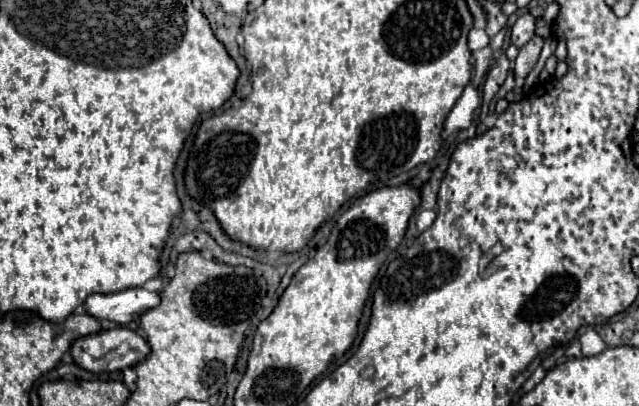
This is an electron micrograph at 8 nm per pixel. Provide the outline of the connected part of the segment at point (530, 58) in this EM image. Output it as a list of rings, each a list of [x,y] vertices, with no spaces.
[[[534,35],[524,47],[520,47],[520,53],[518,53],[516,61],[514,61],[514,75],[516,77],[526,77],[534,69],[536,61],[540,57],[542,45],[544,45],[544,39]]]

